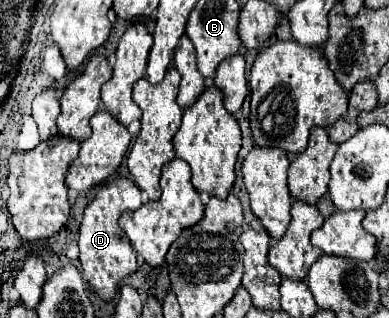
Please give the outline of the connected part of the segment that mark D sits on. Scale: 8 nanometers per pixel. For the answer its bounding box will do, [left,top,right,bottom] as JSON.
[79,178,141,300]

